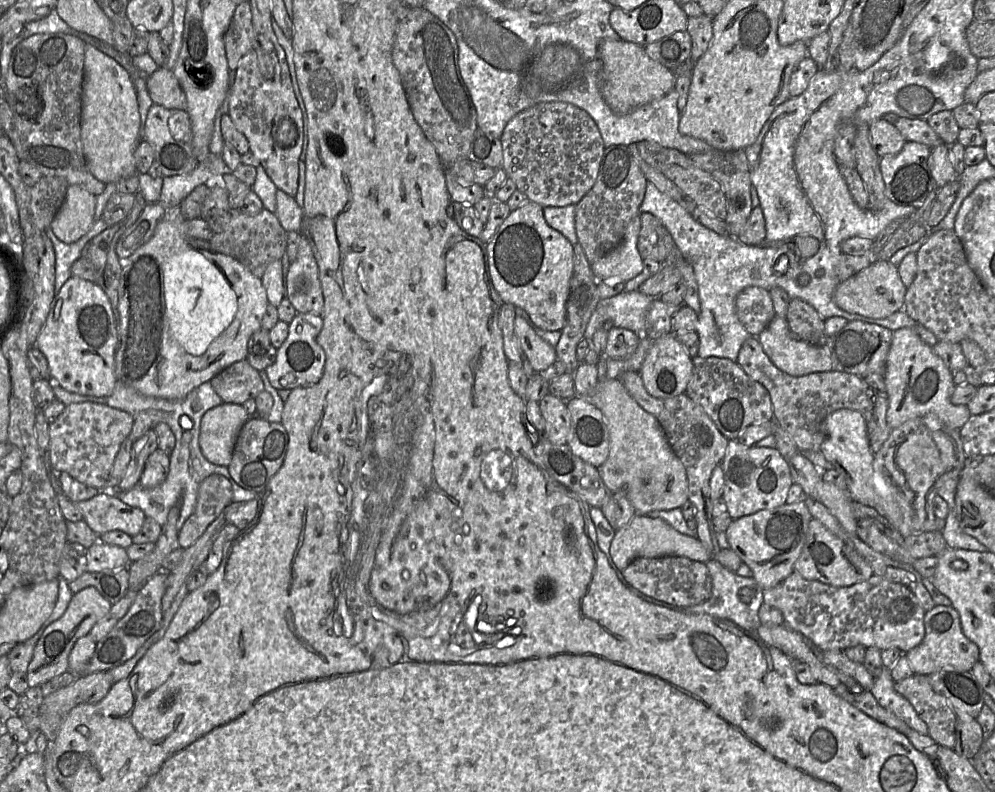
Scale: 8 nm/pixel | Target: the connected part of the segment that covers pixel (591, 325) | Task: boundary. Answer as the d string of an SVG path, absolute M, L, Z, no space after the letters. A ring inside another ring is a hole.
M636 290L600 299L588 321L584 337L590 340L602 326L624 328L644 336L647 312L655 298Z

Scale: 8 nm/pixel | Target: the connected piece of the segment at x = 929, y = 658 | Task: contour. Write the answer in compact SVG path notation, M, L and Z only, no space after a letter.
M936 605L925 612L925 636L915 648L903 653L914 674L930 675L940 670L971 671L979 661L978 646L963 633L958 611L953 606Z

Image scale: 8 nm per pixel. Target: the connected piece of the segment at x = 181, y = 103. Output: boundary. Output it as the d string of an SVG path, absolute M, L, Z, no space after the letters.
M158 68L146 76L146 87L154 104L169 109L186 108L186 97L173 70Z

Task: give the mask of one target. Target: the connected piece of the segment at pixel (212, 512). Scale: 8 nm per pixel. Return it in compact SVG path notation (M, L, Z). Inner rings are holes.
M220 474L206 477L199 485L194 513L186 519L178 532L179 548L192 546L232 502L232 486L226 477Z

